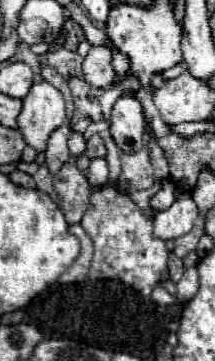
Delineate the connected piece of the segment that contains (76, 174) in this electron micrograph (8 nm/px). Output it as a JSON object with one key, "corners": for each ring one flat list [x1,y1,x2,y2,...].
{"corners":[[66,162,54,174,54,190,60,196,60,208,64,210,68,224,76,224,82,220,92,194,90,188,92,186,76,164]]}

